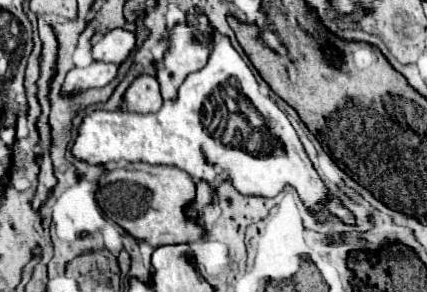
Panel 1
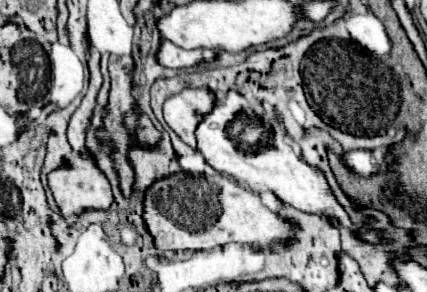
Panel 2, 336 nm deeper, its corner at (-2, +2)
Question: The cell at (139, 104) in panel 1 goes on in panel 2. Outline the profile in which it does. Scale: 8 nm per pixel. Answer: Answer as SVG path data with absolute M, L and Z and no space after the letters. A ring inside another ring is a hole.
M186 88L164 102L166 124L192 148L196 148L196 128L214 108L214 98L200 88Z

